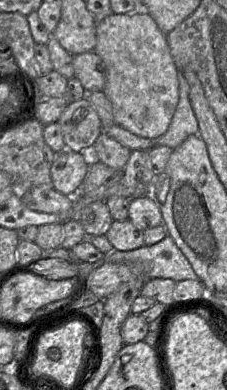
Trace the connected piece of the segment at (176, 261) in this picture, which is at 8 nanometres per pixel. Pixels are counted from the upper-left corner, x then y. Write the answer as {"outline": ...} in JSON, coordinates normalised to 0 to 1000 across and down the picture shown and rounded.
{"outline":[[[740,600],[674,628],[634,628],[573,644],[493,641],[463,651],[463,674],[515,674],[630,685],[643,721],[674,713],[881,718],[837,672]]]}

